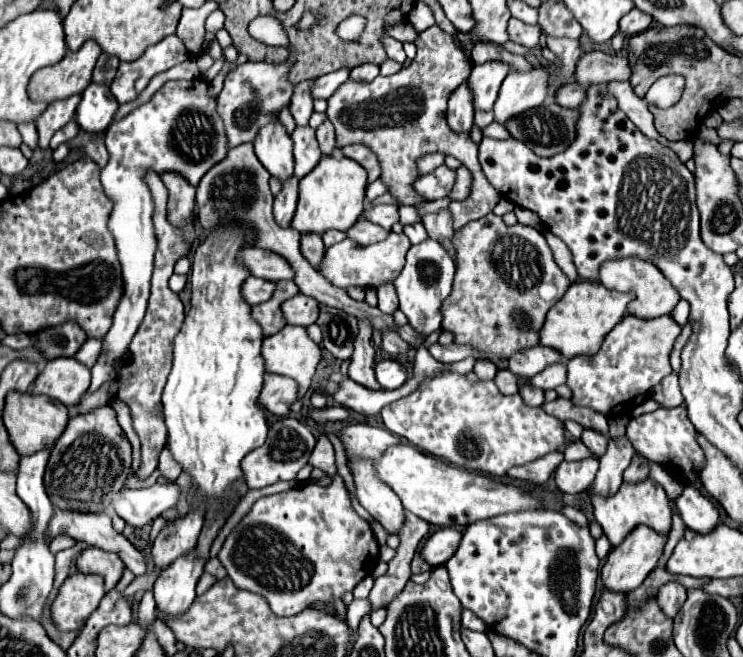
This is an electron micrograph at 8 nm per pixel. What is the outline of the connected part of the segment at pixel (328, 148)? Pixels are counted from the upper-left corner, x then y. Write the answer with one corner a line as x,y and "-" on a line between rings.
324,120
318,128
316,128
316,138
320,142
320,150
322,154
332,154
334,152
334,126

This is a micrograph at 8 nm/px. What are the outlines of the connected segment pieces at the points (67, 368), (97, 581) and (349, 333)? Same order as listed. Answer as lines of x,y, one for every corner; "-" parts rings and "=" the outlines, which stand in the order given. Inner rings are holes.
54,358
48,360
44,370
38,374
32,394
46,394
58,398
64,406
80,402
82,394
90,386
90,368
76,362
76,358
=
76,572
68,576
52,604
52,618
60,630
80,630
86,618
104,598
104,582
98,574
=
320,306
316,324
322,328
324,348
338,360
350,360
358,336
358,320
342,310

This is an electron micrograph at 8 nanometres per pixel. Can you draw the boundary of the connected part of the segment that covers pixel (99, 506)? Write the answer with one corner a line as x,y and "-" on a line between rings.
100,406
70,418
64,434
52,448
44,486
54,506
76,512
104,512
112,498
122,490
130,474
130,442
118,424
112,406

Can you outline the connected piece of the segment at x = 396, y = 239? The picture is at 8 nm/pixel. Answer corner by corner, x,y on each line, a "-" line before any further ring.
390,232
386,240
370,244
370,246
358,246
350,238
344,238
342,242
326,248
324,258
318,266
318,272
330,284
334,284
342,290
348,290
348,288
354,288
354,286
360,286
364,290
378,288
382,284
394,282
394,278
400,274
400,270
404,266
404,258
406,258
406,252
408,252
410,246
412,244
406,238
406,234
394,234
394,232

